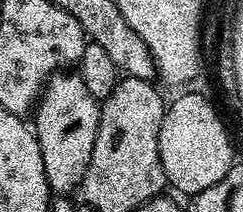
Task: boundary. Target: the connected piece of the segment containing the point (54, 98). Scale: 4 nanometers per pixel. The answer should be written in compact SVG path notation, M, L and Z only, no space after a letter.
M62 70L45 81L31 116L31 124L35 129L37 145L43 154L43 166L50 193L73 194L80 189L83 178L87 174L87 162L91 162L91 150L95 146L100 117L101 104L93 97L91 90L83 86L83 78L76 71Z

